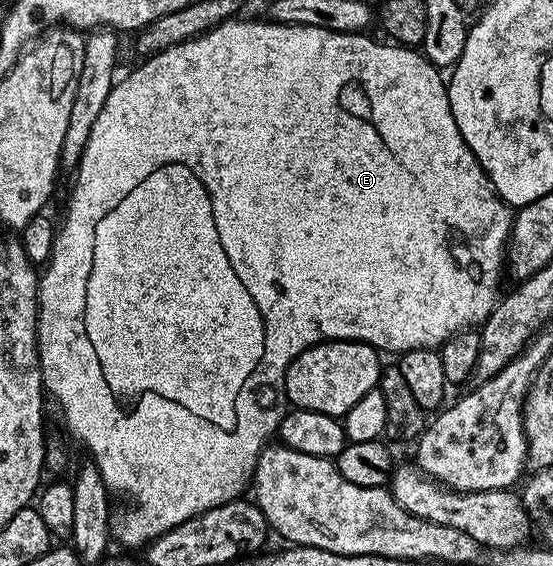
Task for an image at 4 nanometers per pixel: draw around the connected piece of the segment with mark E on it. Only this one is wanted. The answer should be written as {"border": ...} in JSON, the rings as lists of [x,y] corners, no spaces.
{"border":[[[231,20],[231,21],[226,21],[226,22],[224,22],[224,23],[220,23],[220,25],[219,25],[219,26],[217,26],[217,27],[215,27],[215,29],[214,29],[214,30],[209,30],[209,31],[207,31],[207,32],[206,32],[206,33],[204,33],[204,34],[201,34],[201,35],[199,35],[199,36],[198,36],[198,37],[195,37],[195,38],[190,38],[190,39],[188,39],[188,40],[187,40],[187,41],[186,41],[186,42],[185,42],[185,43],[184,43],[184,44],[183,44],[183,45],[176,45],[176,46],[172,46],[172,47],[168,47],[168,49],[167,49],[167,50],[162,50],[162,51],[160,51],[160,52],[158,52],[158,53],[156,53],[156,54],[151,54],[151,55],[149,55],[149,57],[147,57],[147,58],[146,58],[146,59],[145,59],[145,61],[143,61],[143,62],[146,62],[146,63],[144,63],[144,64],[143,64],[143,66],[138,66],[138,67],[136,67],[136,68],[135,68],[135,70],[134,70],[134,71],[132,71],[132,72],[131,72],[131,74],[130,74],[130,75],[128,75],[128,76],[127,76],[127,78],[122,78],[122,77],[119,77],[119,78],[118,78],[118,79],[117,79],[117,81],[115,81],[115,84],[114,84],[114,86],[113,86],[113,88],[112,88],[112,89],[111,89],[111,94],[110,94],[110,95],[109,95],[109,96],[108,96],[108,100],[106,100],[106,101],[105,101],[105,103],[104,103],[104,108],[102,108],[102,109],[101,109],[101,111],[100,111],[100,116],[98,116],[98,117],[96,117],[96,122],[95,122],[95,123],[94,123],[94,124],[93,124],[93,125],[92,125],[92,130],[91,130],[91,136],[89,136],[89,138],[88,138],[88,142],[87,142],[87,146],[86,146],[86,147],[85,147],[85,148],[84,148],[84,150],[83,150],[83,155],[82,155],[82,156],[80,156],[80,160],[79,160],[79,164],[78,164],[78,166],[77,166],[77,167],[76,167],[76,173],[75,173],[75,174],[74,174],[74,175],[76,175],[76,174],[78,174],[78,175],[76,175],[76,176],[75,176],[75,178],[74,178],[74,187],[72,187],[72,188],[71,188],[71,190],[70,190],[70,203],[68,203],[68,204],[67,204],[67,206],[66,206],[66,219],[64,219],[64,220],[63,220],[63,222],[62,222],[62,224],[61,224],[61,222],[60,222],[60,225],[59,225],[59,226],[58,226],[58,227],[57,227],[57,230],[56,230],[56,233],[55,233],[55,236],[54,236],[54,251],[53,251],[53,252],[52,252],[52,256],[51,256],[51,257],[50,257],[50,261],[49,261],[49,263],[48,263],[48,265],[47,265],[47,266],[46,266],[46,267],[45,267],[45,269],[43,269],[43,270],[42,270],[42,271],[41,271],[41,274],[40,274],[40,281],[39,281],[39,283],[38,283],[38,362],[39,362],[39,363],[40,363],[40,364],[41,364],[41,365],[42,365],[42,385],[43,385],[43,387],[44,387],[44,390],[45,390],[45,393],[46,393],[46,394],[47,394],[47,395],[49,395],[49,397],[50,397],[50,394],[51,394],[51,396],[52,396],[52,397],[54,397],[54,398],[55,398],[55,400],[56,400],[56,401],[58,401],[58,406],[59,406],[59,408],[60,408],[60,409],[62,409],[62,418],[63,418],[63,420],[64,420],[64,421],[66,421],[66,426],[67,426],[67,428],[68,428],[68,429],[70,429],[70,434],[71,434],[71,436],[72,436],[72,437],[74,437],[74,438],[75,438],[75,440],[76,440],[76,441],[78,441],[78,442],[83,442],[83,444],[84,444],[84,445],[86,445],[86,450],[87,450],[87,452],[88,452],[88,453],[90,453],[90,454],[87,454],[87,455],[89,455],[89,457],[90,457],[90,458],[91,458],[91,459],[92,459],[92,461],[93,461],[93,462],[94,462],[94,463],[96,463],[96,464],[97,464],[97,466],[98,466],[98,471],[99,471],[99,472],[100,472],[100,476],[104,476],[104,480],[105,480],[105,481],[106,481],[106,484],[107,484],[107,486],[109,486],[109,487],[110,487],[110,489],[111,489],[111,491],[114,491],[114,492],[117,492],[117,493],[118,493],[118,490],[119,490],[119,492],[120,492],[120,493],[122,493],[122,494],[123,494],[123,496],[124,496],[124,497],[126,497],[126,498],[130,498],[130,502],[131,502],[131,504],[132,504],[132,505],[134,505],[134,507],[132,507],[132,508],[131,508],[131,510],[130,510],[130,511],[128,511],[128,512],[127,512],[127,514],[126,514],[126,515],[124,515],[124,516],[123,516],[123,518],[122,518],[122,519],[120,519],[120,520],[119,520],[119,522],[118,522],[118,519],[117,519],[117,521],[115,521],[115,522],[114,522],[114,523],[113,523],[113,526],[112,526],[112,534],[113,534],[113,537],[114,537],[114,538],[115,538],[115,539],[117,539],[117,541],[118,541],[118,538],[119,538],[119,540],[120,540],[120,541],[122,541],[122,542],[123,542],[123,544],[124,544],[124,545],[126,545],[126,546],[139,546],[139,548],[142,548],[142,547],[145,547],[145,546],[146,546],[146,545],[147,545],[147,544],[149,544],[149,543],[151,543],[151,542],[153,542],[153,541],[154,541],[154,539],[156,539],[156,538],[158,538],[158,537],[160,537],[160,536],[161,536],[161,535],[162,535],[162,534],[163,534],[163,533],[164,533],[164,532],[168,532],[168,531],[169,531],[169,530],[171,530],[171,529],[172,529],[172,528],[176,528],[176,527],[177,527],[177,526],[179,526],[179,525],[180,525],[180,524],[184,524],[184,523],[185,523],[185,522],[187,522],[187,521],[188,521],[188,520],[192,520],[192,519],[193,519],[193,518],[195,518],[195,517],[196,517],[196,515],[197,515],[197,514],[203,514],[203,513],[204,513],[204,512],[208,512],[208,511],[209,511],[209,510],[211,510],[211,509],[212,509],[212,508],[216,508],[216,507],[217,507],[217,506],[222,506],[222,505],[224,505],[224,503],[226,503],[226,502],[233,502],[233,501],[234,501],[234,499],[235,499],[235,498],[237,498],[237,497],[239,497],[239,495],[241,495],[241,494],[242,494],[242,493],[243,493],[243,491],[242,491],[242,488],[243,488],[243,487],[244,487],[244,486],[245,486],[245,484],[246,484],[246,487],[247,487],[247,484],[248,484],[248,483],[249,483],[249,482],[250,482],[250,481],[251,481],[251,478],[252,478],[252,475],[253,475],[253,473],[254,473],[254,465],[255,465],[255,464],[256,464],[256,463],[258,463],[258,458],[259,458],[259,457],[260,457],[260,455],[261,455],[261,454],[262,454],[262,450],[263,450],[263,448],[264,448],[264,447],[265,447],[265,446],[267,446],[267,445],[268,445],[268,443],[269,443],[269,442],[270,442],[270,441],[271,441],[271,439],[273,439],[273,438],[274,438],[274,437],[275,437],[275,435],[277,435],[277,433],[278,433],[278,425],[280,425],[280,423],[282,423],[282,417],[283,417],[283,416],[284,416],[284,415],[286,415],[286,414],[287,414],[287,413],[288,413],[288,399],[287,399],[287,397],[286,397],[286,370],[287,370],[287,369],[288,369],[288,367],[289,367],[289,366],[290,366],[290,365],[291,365],[291,364],[292,364],[292,360],[296,360],[296,356],[300,356],[300,352],[304,352],[304,351],[305,351],[305,350],[307,350],[307,348],[308,348],[308,347],[309,347],[309,346],[316,346],[316,345],[318,345],[318,343],[319,343],[319,342],[324,342],[324,341],[327,341],[327,340],[341,340],[341,341],[344,341],[344,342],[367,342],[367,343],[368,343],[368,345],[370,345],[370,346],[372,346],[372,347],[374,347],[374,349],[375,349],[375,350],[377,350],[377,351],[379,351],[379,352],[385,352],[385,350],[391,350],[391,352],[392,352],[392,354],[391,354],[391,355],[394,355],[394,356],[397,356],[397,355],[399,355],[399,354],[403,354],[403,353],[404,353],[404,352],[405,352],[405,351],[406,351],[406,350],[415,350],[415,349],[416,349],[416,348],[428,348],[428,349],[429,349],[429,350],[432,350],[432,349],[435,349],[435,348],[438,348],[438,347],[441,347],[441,345],[442,345],[442,343],[444,343],[444,342],[446,342],[446,341],[448,341],[448,340],[449,340],[449,338],[451,338],[451,336],[452,336],[452,335],[453,335],[453,334],[459,334],[459,333],[460,333],[460,332],[461,332],[461,330],[464,330],[464,329],[467,329],[467,328],[478,328],[478,327],[481,327],[481,325],[482,325],[482,323],[483,323],[483,322],[485,322],[485,320],[486,320],[486,317],[488,317],[488,315],[489,315],[489,314],[491,314],[491,312],[493,312],[493,310],[494,310],[494,308],[495,308],[495,306],[497,306],[497,305],[498,305],[498,303],[499,303],[499,301],[500,301],[500,293],[499,293],[499,294],[498,294],[498,281],[500,281],[500,280],[501,280],[501,278],[502,278],[502,274],[503,274],[503,278],[504,278],[504,255],[505,255],[505,253],[506,253],[506,247],[507,247],[507,245],[508,245],[508,243],[509,243],[509,240],[510,240],[510,229],[511,229],[511,228],[512,228],[512,227],[514,227],[514,216],[515,216],[515,211],[514,211],[514,210],[513,210],[513,209],[512,209],[512,207],[510,207],[510,205],[509,205],[509,204],[507,204],[507,202],[506,202],[506,201],[505,201],[505,200],[504,200],[504,199],[503,199],[503,198],[502,198],[502,197],[500,197],[500,195],[498,195],[498,194],[497,194],[497,192],[495,192],[495,190],[494,190],[494,189],[493,189],[493,188],[492,188],[492,184],[491,184],[491,183],[490,183],[490,181],[489,181],[489,180],[488,180],[488,176],[487,176],[487,175],[486,175],[486,174],[485,174],[485,173],[484,173],[484,171],[483,171],[483,170],[482,170],[482,169],[481,169],[481,168],[480,168],[480,164],[479,164],[479,163],[478,163],[478,161],[477,161],[477,160],[476,160],[476,156],[475,156],[475,155],[474,155],[474,153],[472,153],[472,152],[471,152],[471,151],[470,151],[470,149],[469,149],[469,148],[468,148],[468,144],[464,144],[464,136],[460,136],[460,132],[459,132],[459,131],[458,131],[458,129],[457,129],[457,128],[456,128],[456,120],[455,120],[455,119],[454,119],[454,117],[453,117],[453,116],[452,116],[452,108],[451,108],[451,107],[450,107],[450,105],[449,105],[449,104],[448,104],[448,92],[447,92],[447,91],[446,91],[446,84],[447,84],[447,79],[446,79],[446,78],[445,78],[445,77],[444,77],[444,74],[443,74],[443,71],[442,71],[442,70],[441,70],[441,69],[439,69],[439,67],[436,67],[436,66],[434,66],[434,65],[432,65],[432,63],[431,63],[431,62],[430,62],[430,61],[428,61],[428,60],[427,60],[427,58],[426,58],[426,55],[425,55],[425,54],[423,54],[423,53],[421,53],[421,52],[419,52],[419,51],[418,51],[418,50],[417,50],[417,49],[414,49],[414,48],[411,48],[411,47],[408,47],[408,46],[400,46],[400,45],[397,45],[397,44],[389,44],[389,45],[390,45],[390,46],[385,46],[385,44],[384,44],[384,43],[382,43],[382,42],[377,42],[377,40],[376,40],[376,39],[374,39],[374,38],[369,38],[369,37],[370,37],[370,36],[371,36],[371,35],[370,35],[370,34],[369,34],[369,33],[366,33],[366,32],[363,32],[363,33],[361,33],[361,34],[345,34],[345,33],[344,33],[344,32],[332,32],[332,31],[331,31],[331,30],[308,30],[308,29],[305,29],[305,28],[287,28],[287,26],[285,26],[285,25],[284,25],[284,24],[276,24],[276,23],[275,23],[275,22],[268,22],[268,21],[265,21],[265,20],[259,20],[259,22],[240,22],[240,21],[241,21],[241,20]]]}

